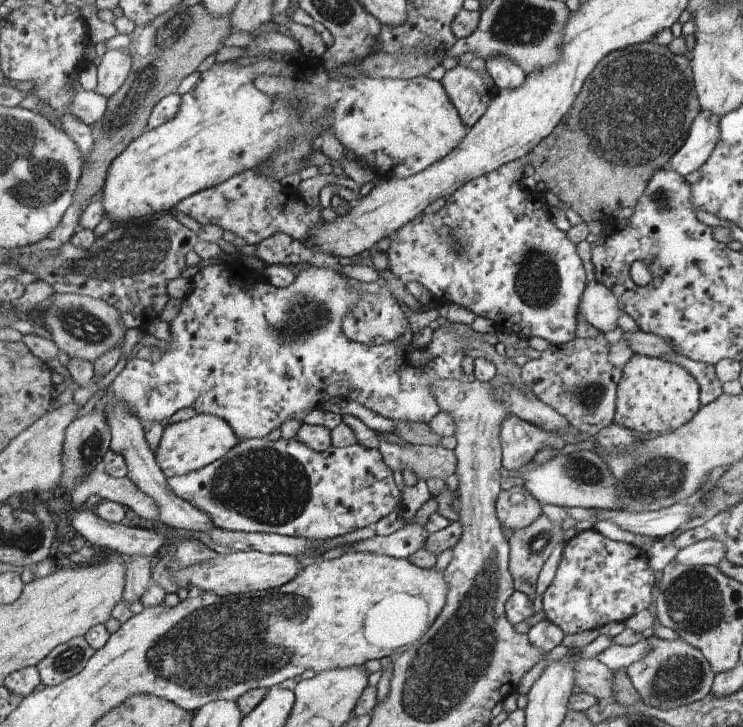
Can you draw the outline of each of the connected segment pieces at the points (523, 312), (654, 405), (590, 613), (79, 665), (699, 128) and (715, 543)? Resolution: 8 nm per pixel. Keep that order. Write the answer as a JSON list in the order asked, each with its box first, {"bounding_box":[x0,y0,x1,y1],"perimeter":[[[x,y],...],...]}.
[{"bounding_box":[388,160,588,345],"perimeter":[[[521,160],[512,161],[511,163],[505,164],[500,170],[495,170],[493,173],[465,184],[463,188],[457,190],[456,194],[448,198],[443,209],[435,214],[423,214],[421,218],[415,222],[412,221],[402,230],[399,230],[392,238],[394,242],[388,253],[390,260],[390,266],[388,268],[402,285],[416,281],[431,292],[435,302],[439,304],[454,303],[468,309],[477,317],[491,319],[494,321],[497,330],[515,333],[523,341],[540,337],[541,339],[547,340],[550,345],[565,345],[566,343],[572,342],[579,335],[581,325],[577,322],[578,310],[580,309],[581,298],[584,297],[584,291],[588,286],[587,276],[585,276],[585,266],[583,266],[583,260],[579,256],[577,243],[569,239],[565,231],[559,230],[551,222],[551,207],[546,202],[545,194],[538,190],[531,192],[521,186],[521,178],[525,177],[523,174],[523,165]]]},{"bounding_box":[616,354,701,434],"perimeter":[[[637,354],[623,368],[616,401],[616,424],[641,434],[673,433],[692,422],[701,408],[700,383],[684,367],[660,357]]]},{"bounding_box":[543,529,657,635],"perimeter":[[[594,529],[579,533],[565,542],[556,575],[543,594],[545,618],[559,626],[567,635],[585,630],[600,630],[612,623],[626,623],[633,616],[654,608],[657,592],[655,574],[648,563],[647,552],[633,545],[609,540]]]},{"bounding_box":[36,637,96,687],"perimeter":[[[76,637],[54,649],[36,667],[40,671],[43,686],[53,687],[80,674],[96,651],[84,637]]]},{"bounding_box":[667,110,720,177],"perimeter":[[[702,110],[694,124],[691,124],[687,142],[669,160],[667,169],[676,171],[681,177],[699,171],[720,142],[720,118]]]},{"bounding_box":[675,539,725,566],"perimeter":[[[706,539],[681,549],[675,558],[677,563],[686,566],[716,565],[725,558],[725,546],[718,539]]]}]

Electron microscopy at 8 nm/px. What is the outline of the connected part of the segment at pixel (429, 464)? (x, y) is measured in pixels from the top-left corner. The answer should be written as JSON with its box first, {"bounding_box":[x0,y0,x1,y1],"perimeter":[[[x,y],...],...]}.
{"bounding_box":[376,432,458,481],"perimeter":[[[376,432],[379,439],[379,450],[385,463],[394,472],[405,472],[410,469],[415,473],[418,481],[429,478],[445,480],[456,474],[458,459],[454,450],[447,450],[440,445],[436,446],[407,446],[387,442],[381,432]]]}

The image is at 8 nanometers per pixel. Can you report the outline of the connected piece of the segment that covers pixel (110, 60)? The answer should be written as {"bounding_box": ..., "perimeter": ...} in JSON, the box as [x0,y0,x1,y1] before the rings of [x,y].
{"bounding_box":[96,50,133,98],"perimeter":[[[123,50],[107,51],[98,66],[98,86],[96,92],[112,98],[125,85],[132,74],[133,58]]]}

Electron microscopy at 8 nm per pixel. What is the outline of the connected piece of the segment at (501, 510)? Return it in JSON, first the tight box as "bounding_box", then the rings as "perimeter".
{"bounding_box":[496,483,543,532],"perimeter":[[[520,483],[508,491],[503,490],[496,506],[503,527],[513,532],[530,528],[543,515],[542,505]]]}

